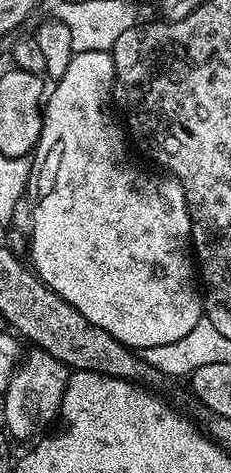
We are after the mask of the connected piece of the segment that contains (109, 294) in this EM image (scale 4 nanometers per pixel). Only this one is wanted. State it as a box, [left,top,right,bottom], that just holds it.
[27,50,203,351]

